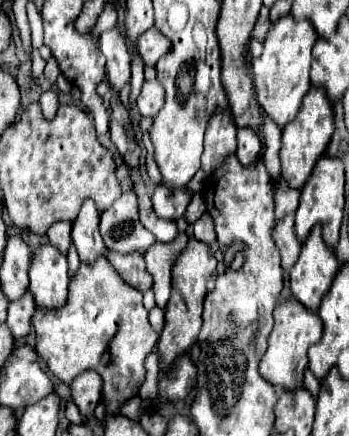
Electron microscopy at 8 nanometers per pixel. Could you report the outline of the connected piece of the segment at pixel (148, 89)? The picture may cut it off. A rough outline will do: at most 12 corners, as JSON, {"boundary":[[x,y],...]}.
{"boundary":[[146,80],[136,104],[142,116],[156,116],[164,104],[162,84]]}

